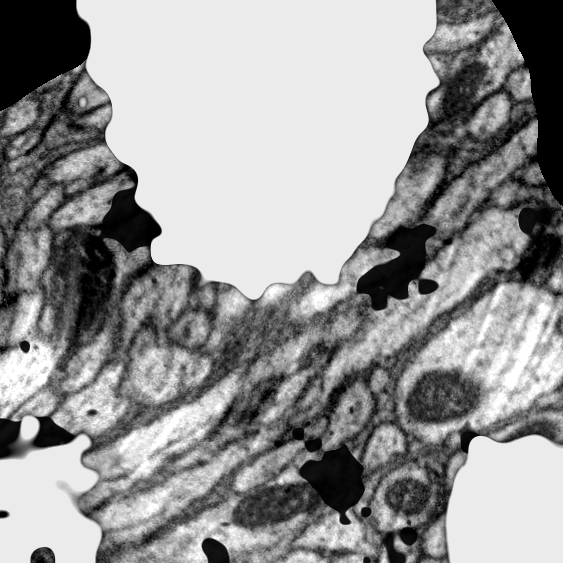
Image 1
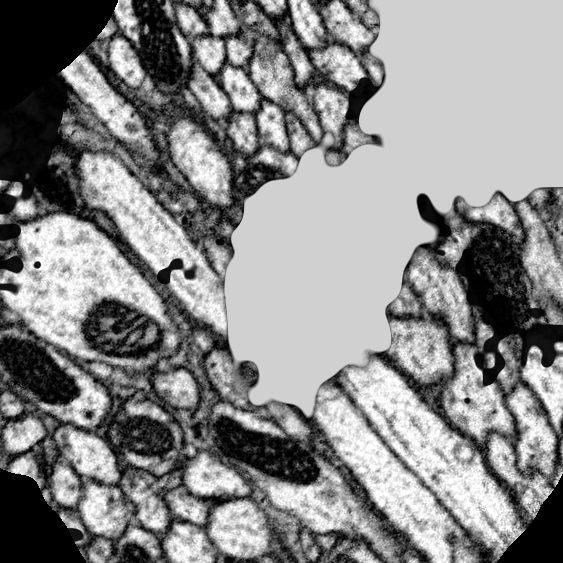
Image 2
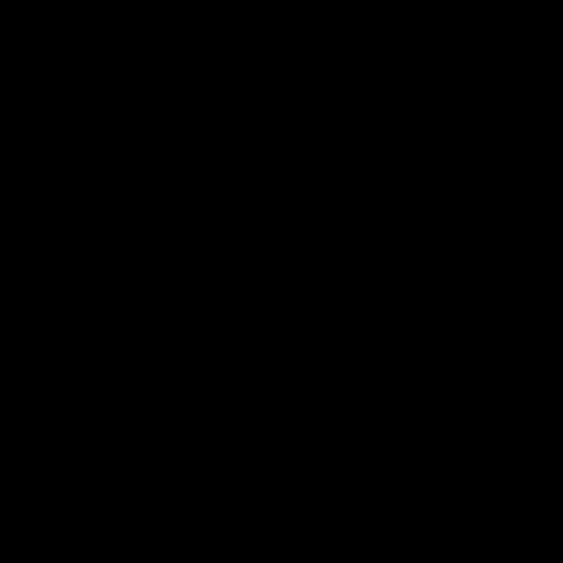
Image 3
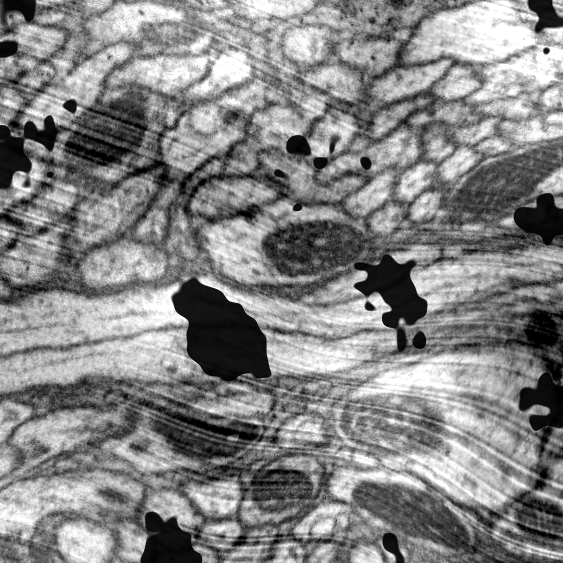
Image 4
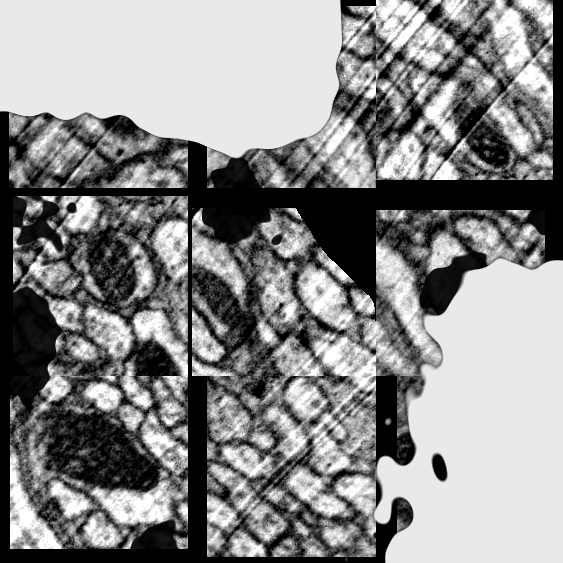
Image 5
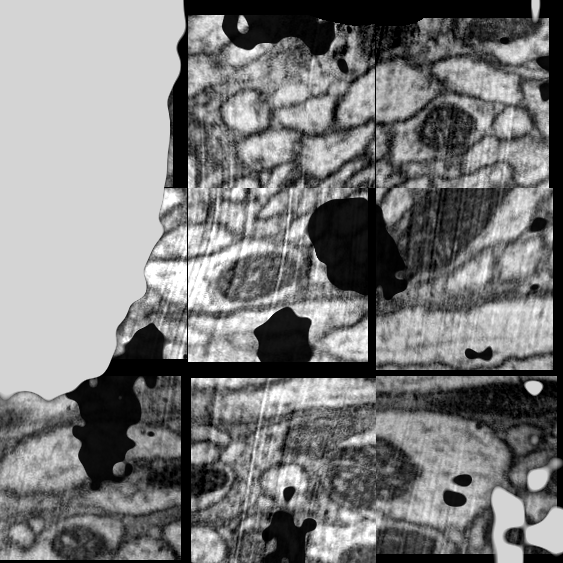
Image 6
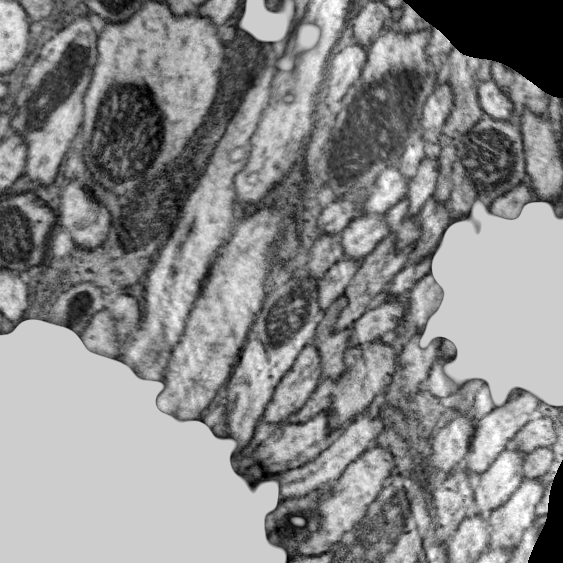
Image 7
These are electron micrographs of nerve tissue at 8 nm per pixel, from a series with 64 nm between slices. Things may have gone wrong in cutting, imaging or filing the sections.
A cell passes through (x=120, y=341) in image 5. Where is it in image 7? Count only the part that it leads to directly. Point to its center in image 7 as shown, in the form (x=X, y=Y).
(x=4, y=166)

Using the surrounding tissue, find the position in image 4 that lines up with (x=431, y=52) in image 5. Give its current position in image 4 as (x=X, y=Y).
(x=118, y=424)

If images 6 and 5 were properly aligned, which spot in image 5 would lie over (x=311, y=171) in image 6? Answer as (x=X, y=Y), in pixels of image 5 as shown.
(x=277, y=468)

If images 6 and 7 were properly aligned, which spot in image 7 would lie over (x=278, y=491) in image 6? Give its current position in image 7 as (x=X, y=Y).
(x=77, y=239)

